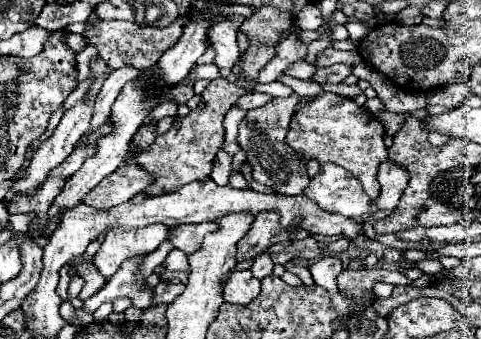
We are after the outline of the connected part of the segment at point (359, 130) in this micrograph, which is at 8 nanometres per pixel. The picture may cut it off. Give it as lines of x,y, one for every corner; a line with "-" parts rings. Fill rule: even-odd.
336,93
316,95
316,99
308,101
300,111
294,113
286,143
294,151
300,151
304,159
318,159
320,163
338,163
362,183
370,199
378,197
380,183
376,175
380,163
388,157
384,147
384,129
372,113
368,113
364,107
358,107
352,99

